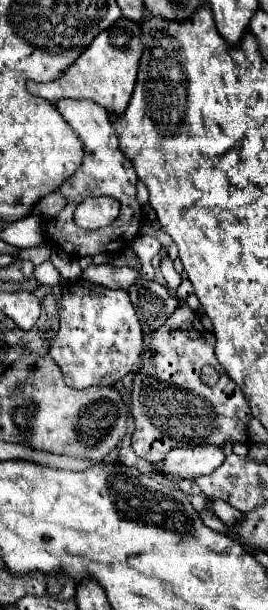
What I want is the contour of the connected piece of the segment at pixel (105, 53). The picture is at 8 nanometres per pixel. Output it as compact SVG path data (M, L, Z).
M118 18L116 24L108 28L108 32L100 32L100 36L94 38L90 48L82 52L82 56L72 64L72 68L66 70L66 74L56 82L28 82L28 92L40 98L50 100L56 104L62 98L88 98L106 108L110 114L124 114L134 86L136 86L136 74L140 56L144 52L144 44L140 42L140 26L128 18Z

